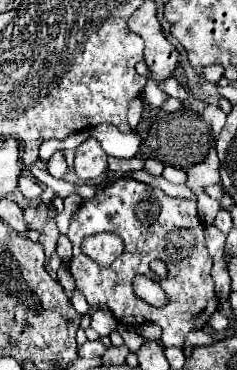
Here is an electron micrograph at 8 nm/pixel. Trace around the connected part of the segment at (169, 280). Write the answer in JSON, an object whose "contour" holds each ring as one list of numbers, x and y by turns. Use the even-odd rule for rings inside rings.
{"contour":[[118,179,114,185,98,191,94,199,80,205,80,209,72,215,68,239,74,247,70,269,76,279,76,289,82,291,88,305,106,305,124,325,140,325,146,321,158,323,162,327,164,347,184,347,186,335,190,331,204,329,210,315,218,309,214,281,210,275,212,257,204,243,204,223,198,217,196,201,168,197,164,191,134,179],[98,231,112,231,120,235,126,245,124,253,106,269,84,255,80,249,82,239],[154,259,166,263,166,277,156,277,152,273,150,263],[136,273,160,279,160,285,166,291,170,303,156,309,136,297,132,291,132,279]]}

